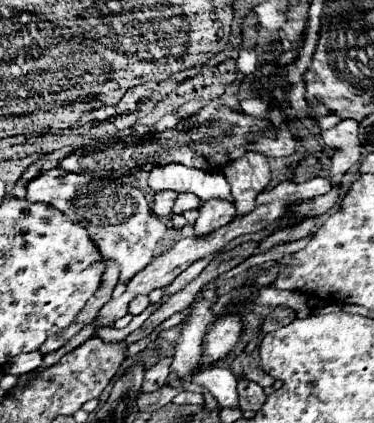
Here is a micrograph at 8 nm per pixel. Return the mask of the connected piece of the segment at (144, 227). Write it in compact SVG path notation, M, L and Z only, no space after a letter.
M61 167L43 171L29 181L27 199L31 203L45 203L63 211L71 221L83 225L89 239L97 245L103 259L111 259L121 265L121 281L129 281L147 263L153 261L157 243L165 237L165 223L153 215L153 209L141 189L123 183L121 173L71 173Z

